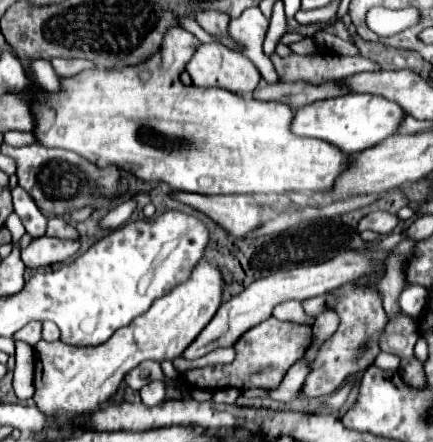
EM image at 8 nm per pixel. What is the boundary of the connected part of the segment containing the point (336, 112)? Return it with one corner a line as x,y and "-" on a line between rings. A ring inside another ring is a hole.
351,93
335,99
325,99
325,101
315,101
311,105
301,107
295,113
293,119
293,133
301,137
313,137
313,139
323,139
335,147
339,147
345,153
361,153
369,147
375,147
387,135
395,135
403,123
405,111
397,103
369,95
369,93

